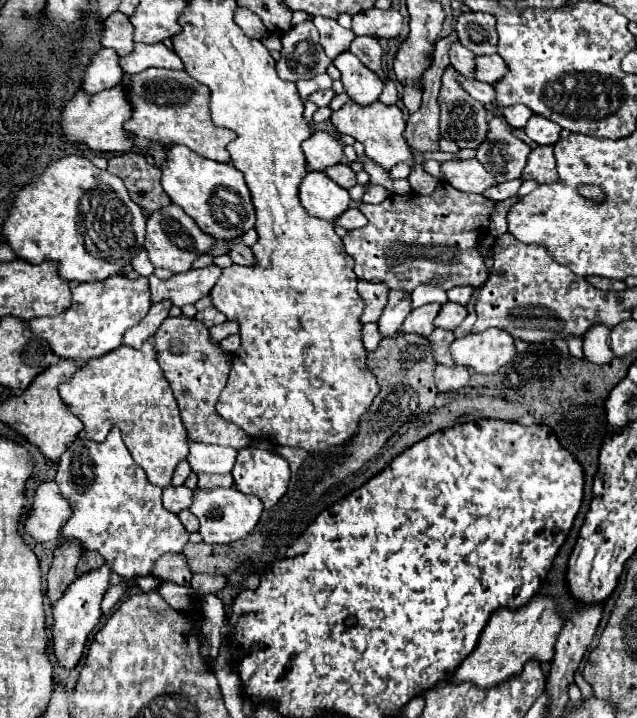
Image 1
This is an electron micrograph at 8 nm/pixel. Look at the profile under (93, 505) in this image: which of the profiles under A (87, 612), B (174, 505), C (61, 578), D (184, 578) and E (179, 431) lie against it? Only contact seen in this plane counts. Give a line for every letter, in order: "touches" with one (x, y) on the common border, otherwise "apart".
A: touches (109, 565)
B: touches (165, 507)
C: touches (77, 539)
D: touches (162, 555)
E: touches (127, 449)

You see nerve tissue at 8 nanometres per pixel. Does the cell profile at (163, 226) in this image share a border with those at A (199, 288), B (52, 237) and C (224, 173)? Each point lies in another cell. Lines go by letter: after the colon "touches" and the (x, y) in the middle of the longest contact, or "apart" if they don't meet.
A: touches (182, 272)
B: touches (144, 234)
C: touches (194, 221)

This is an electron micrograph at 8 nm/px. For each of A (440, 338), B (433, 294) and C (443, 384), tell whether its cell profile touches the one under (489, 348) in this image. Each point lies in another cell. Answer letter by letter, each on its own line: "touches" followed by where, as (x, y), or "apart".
A: touches (451, 352)
B: apart
C: touches (465, 366)

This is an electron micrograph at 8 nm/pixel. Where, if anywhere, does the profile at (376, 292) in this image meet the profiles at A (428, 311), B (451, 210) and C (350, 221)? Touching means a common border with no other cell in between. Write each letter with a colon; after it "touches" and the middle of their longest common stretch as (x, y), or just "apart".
A: apart
B: touches (377, 281)
C: apart

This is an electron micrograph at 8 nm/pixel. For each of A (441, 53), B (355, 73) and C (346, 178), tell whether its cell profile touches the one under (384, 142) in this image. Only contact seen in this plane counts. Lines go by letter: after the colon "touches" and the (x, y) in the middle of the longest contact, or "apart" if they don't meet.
A: touches (405, 137)
B: touches (365, 105)
C: apart

